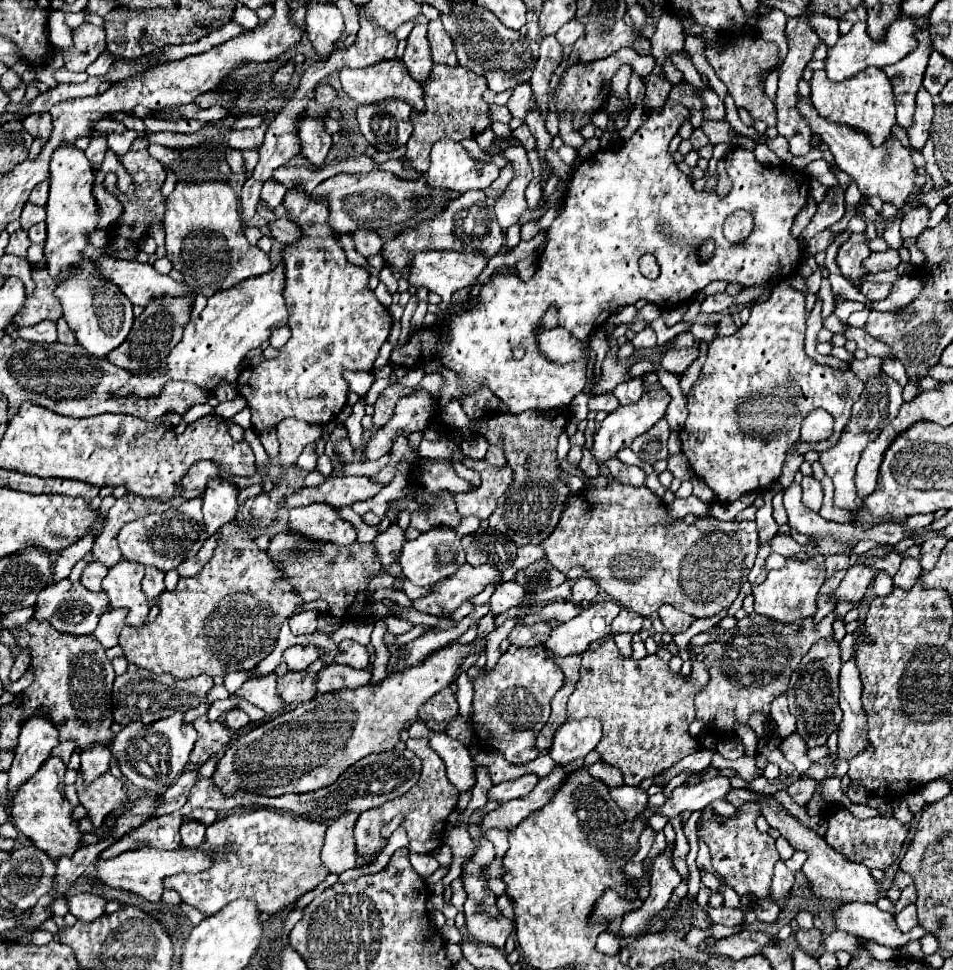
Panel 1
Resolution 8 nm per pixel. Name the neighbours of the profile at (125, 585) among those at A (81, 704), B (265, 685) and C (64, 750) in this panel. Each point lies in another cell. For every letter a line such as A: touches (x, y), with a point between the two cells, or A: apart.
A: apart
B: apart
C: apart

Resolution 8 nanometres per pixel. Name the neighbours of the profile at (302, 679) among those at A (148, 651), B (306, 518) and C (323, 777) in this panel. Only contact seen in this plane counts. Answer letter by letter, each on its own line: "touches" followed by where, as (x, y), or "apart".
A: apart
B: apart
C: touches (303, 702)

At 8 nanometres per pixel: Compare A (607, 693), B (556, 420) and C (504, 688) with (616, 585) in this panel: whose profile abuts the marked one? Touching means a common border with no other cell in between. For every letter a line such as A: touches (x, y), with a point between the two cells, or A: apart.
A: apart
B: touches (558, 521)
C: apart

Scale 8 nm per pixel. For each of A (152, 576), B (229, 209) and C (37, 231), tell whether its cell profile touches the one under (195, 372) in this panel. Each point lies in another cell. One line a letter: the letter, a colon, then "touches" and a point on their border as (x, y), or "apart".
A: apart
B: touches (240, 282)
C: apart

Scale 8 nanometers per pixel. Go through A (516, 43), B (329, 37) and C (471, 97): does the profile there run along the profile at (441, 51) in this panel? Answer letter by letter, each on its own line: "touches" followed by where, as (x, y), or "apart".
A: touches (450, 38)
B: apart
C: touches (445, 65)

